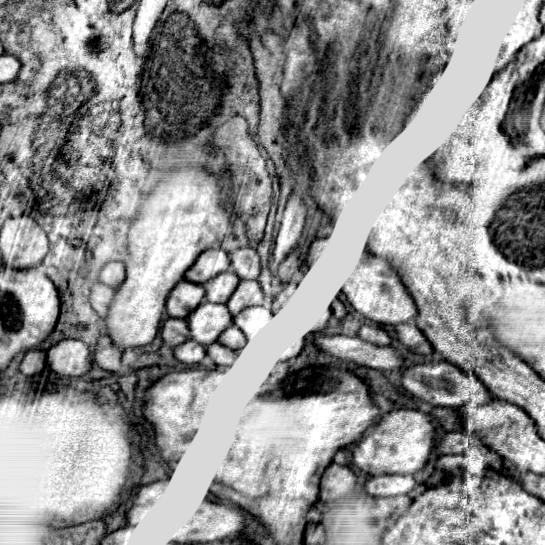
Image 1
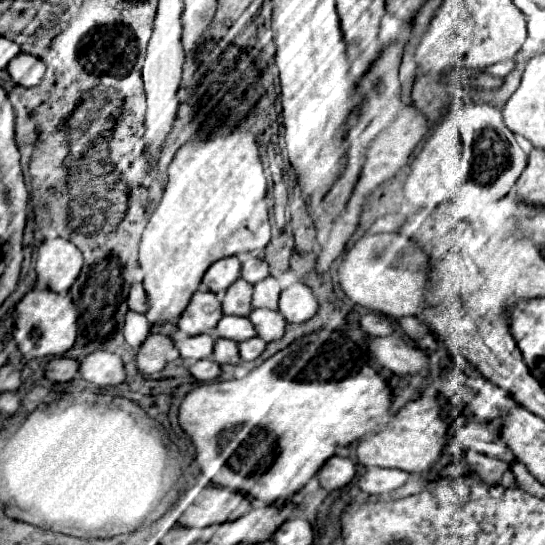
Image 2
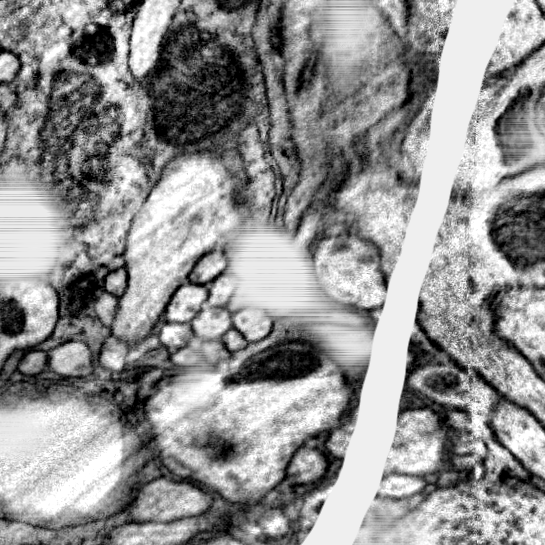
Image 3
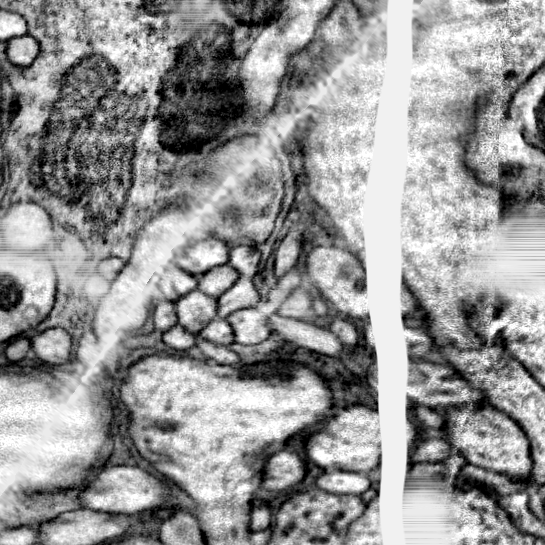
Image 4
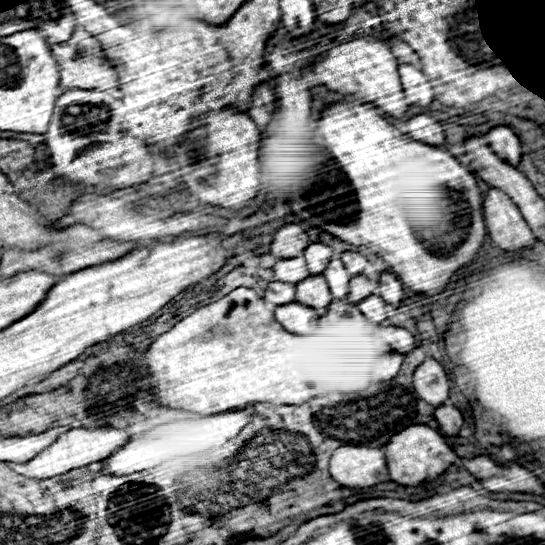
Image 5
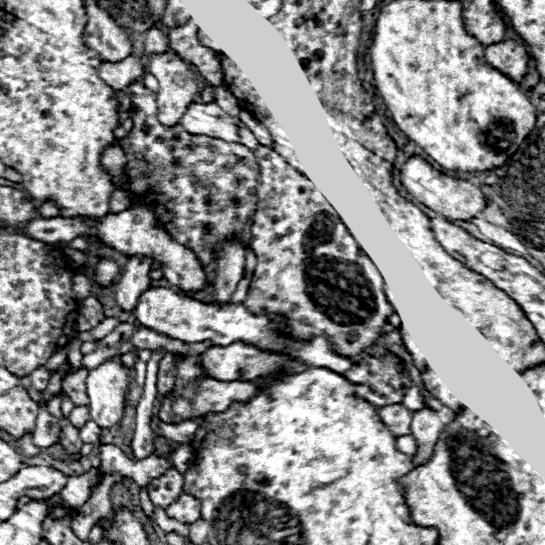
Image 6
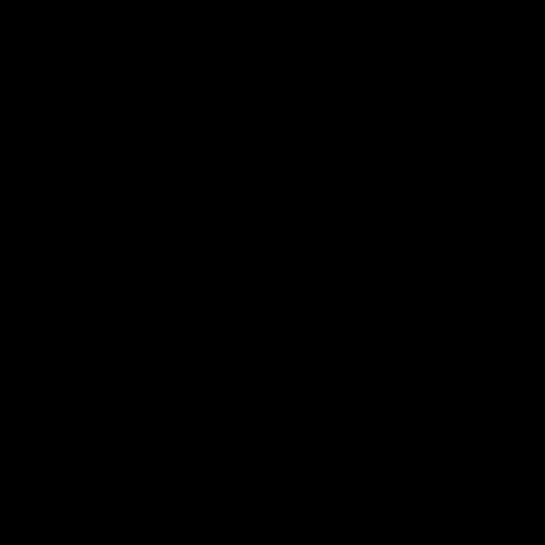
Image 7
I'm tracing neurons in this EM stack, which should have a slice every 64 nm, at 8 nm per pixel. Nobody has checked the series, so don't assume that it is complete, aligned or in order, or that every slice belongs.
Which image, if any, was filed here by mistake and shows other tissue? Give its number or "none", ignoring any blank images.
6

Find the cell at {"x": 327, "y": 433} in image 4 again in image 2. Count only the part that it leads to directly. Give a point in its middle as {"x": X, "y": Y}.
{"x": 414, "y": 441}

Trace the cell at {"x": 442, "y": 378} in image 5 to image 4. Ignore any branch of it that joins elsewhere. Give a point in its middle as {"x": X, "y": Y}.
{"x": 54, "y": 346}

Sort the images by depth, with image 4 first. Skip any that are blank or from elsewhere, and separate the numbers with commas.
4, 1, 3, 2, 5

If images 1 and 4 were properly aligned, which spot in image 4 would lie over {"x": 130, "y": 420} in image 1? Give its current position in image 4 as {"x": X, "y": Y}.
{"x": 113, "y": 401}

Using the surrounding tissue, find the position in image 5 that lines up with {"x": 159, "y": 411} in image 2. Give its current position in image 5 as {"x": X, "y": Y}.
{"x": 446, "y": 317}

